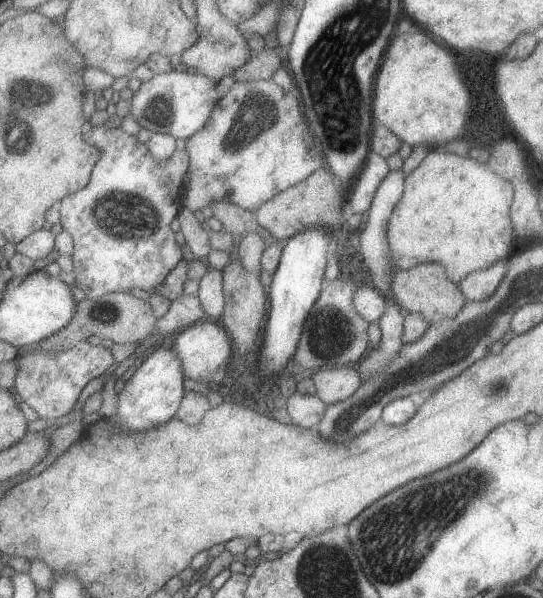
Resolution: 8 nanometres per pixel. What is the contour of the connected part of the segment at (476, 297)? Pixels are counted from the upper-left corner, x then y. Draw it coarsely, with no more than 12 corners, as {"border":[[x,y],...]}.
{"border":[[503,260],[461,282],[470,301],[483,301],[500,288],[508,272]]}

